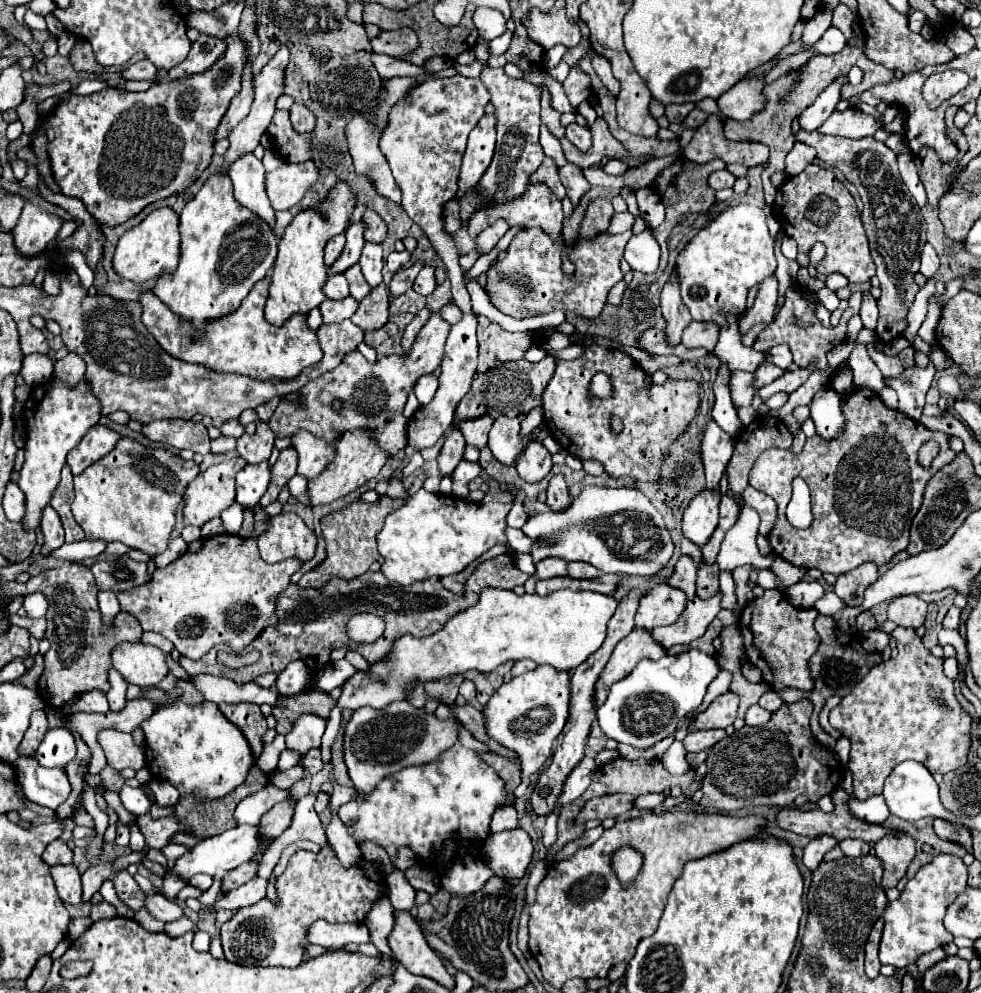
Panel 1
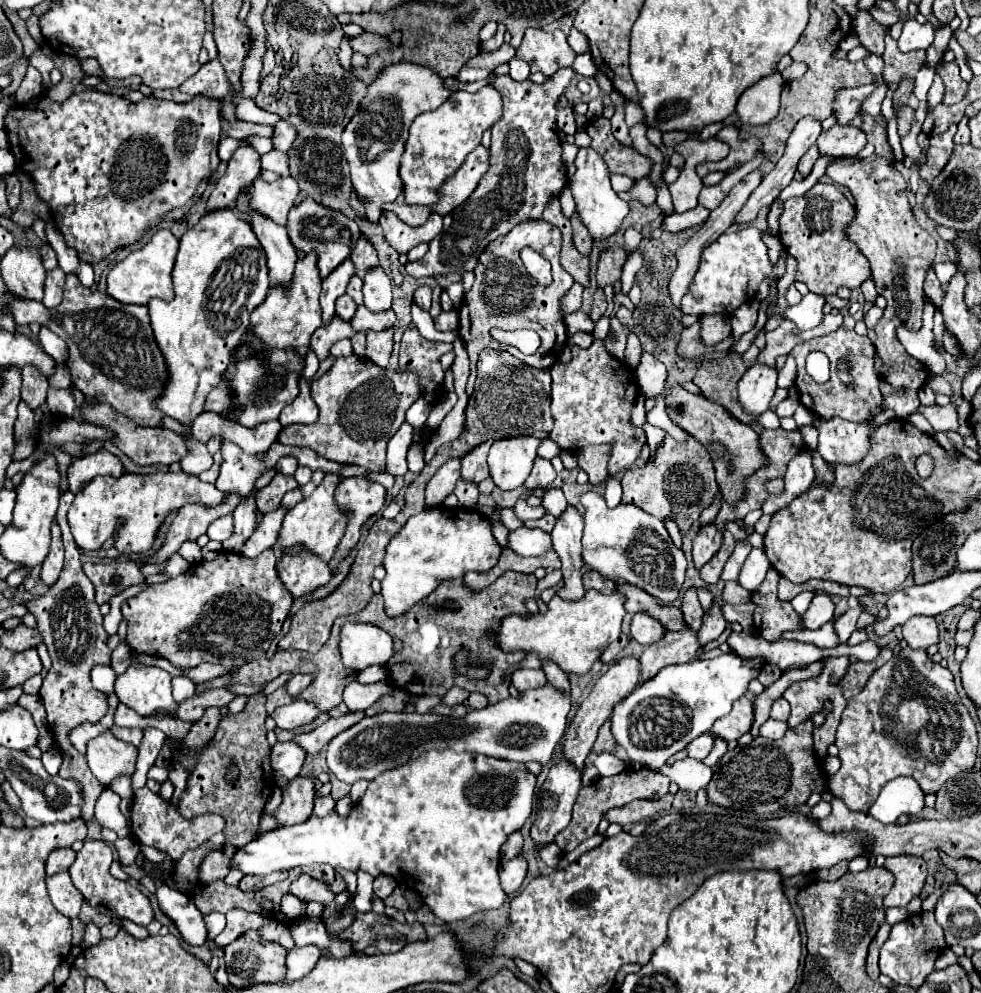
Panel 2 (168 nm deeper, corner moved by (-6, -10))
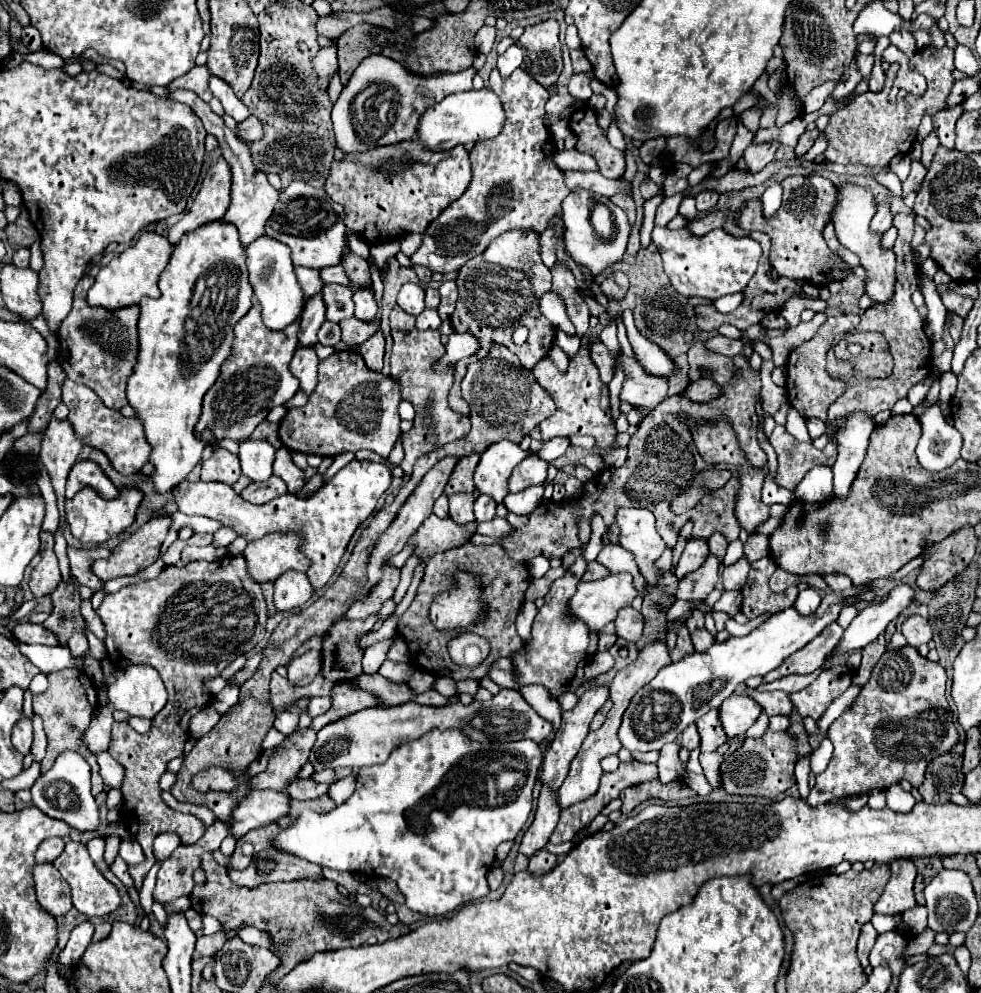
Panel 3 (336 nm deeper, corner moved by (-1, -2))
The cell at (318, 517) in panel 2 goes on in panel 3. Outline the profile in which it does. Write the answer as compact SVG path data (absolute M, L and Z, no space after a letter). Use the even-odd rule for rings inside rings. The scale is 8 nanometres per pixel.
M267 534L267 538L247 544L243 556L249 578L257 584L275 582L287 570L307 572L307 558L299 554L295 534Z

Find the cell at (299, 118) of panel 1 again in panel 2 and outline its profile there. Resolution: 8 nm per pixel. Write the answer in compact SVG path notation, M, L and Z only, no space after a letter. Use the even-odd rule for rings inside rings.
M280 120L280 122L274 126L274 130L276 130L276 134L274 134L274 138L272 138L274 148L276 148L276 150L282 150L282 152L288 152L288 150L294 146L296 138L298 138L296 126L292 126L292 124L286 122L286 120Z

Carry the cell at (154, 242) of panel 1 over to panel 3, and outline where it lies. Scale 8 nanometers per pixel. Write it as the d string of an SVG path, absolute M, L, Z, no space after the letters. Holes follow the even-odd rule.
M145 232L133 246L129 246L125 252L115 256L107 266L99 268L99 274L95 276L95 284L87 294L87 304L91 308L99 306L107 310L119 310L125 306L139 304L143 296L159 298L157 278L167 266L171 252L173 252L173 246L167 242L167 238L155 232Z

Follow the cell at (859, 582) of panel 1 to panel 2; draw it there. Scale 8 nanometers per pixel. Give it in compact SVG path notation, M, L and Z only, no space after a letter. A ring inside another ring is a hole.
M858 604L858 606L846 610L846 614L836 620L836 632L838 632L842 644L844 644L844 642L850 638L850 634L856 630L856 622L858 622L858 618L860 618L862 612L866 612L866 606L864 606L864 604Z

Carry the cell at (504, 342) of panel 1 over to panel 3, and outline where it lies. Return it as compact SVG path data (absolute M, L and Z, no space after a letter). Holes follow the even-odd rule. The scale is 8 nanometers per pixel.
M511 230L511 234L501 234L487 246L483 254L477 254L459 270L455 282L459 288L459 300L455 312L451 314L453 330L473 332L481 342L481 350L475 356L457 362L455 382L447 400L451 410L469 416L470 406L462 397L461 382L471 362L481 360L483 354L489 354L489 348L493 344L499 344L509 348L525 370L533 370L533 366L545 358L551 348L555 328L545 316L537 316L537 304L541 296L551 290L551 272L539 258L539 234L531 234L531 230ZM519 326L525 326L529 330L527 342L521 346L513 344L511 340L513 330Z

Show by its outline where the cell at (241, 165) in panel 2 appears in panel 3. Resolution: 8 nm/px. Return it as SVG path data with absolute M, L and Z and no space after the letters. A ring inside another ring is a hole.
M221 158L215 166L209 168L191 210L183 216L181 222L171 226L167 236L169 244L175 246L185 234L197 230L199 226L221 220L231 200L229 194L231 194L231 170L227 162L223 162Z

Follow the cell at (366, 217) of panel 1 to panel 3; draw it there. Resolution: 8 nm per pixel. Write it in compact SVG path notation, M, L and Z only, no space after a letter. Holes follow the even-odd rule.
M353 252L347 254L347 258L341 262L343 270L351 282L351 288L369 288L371 286L371 272L369 272L369 264L367 260L355 256Z

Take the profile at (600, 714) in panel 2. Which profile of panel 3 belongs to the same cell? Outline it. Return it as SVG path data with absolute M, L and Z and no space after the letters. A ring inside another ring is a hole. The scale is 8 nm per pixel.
M599 686L597 688L589 688L579 698L579 702L577 702L577 706L573 710L561 714L561 728L559 728L555 740L551 742L551 746L547 748L545 758L543 758L543 768L541 768L541 776L539 776L543 786L549 786L551 790L557 790L563 784L563 780L567 778L567 772L569 772L569 764L577 756L577 752L579 752L587 732L589 732L589 724L591 724L595 712L605 704L607 698L609 698L609 688L599 688Z

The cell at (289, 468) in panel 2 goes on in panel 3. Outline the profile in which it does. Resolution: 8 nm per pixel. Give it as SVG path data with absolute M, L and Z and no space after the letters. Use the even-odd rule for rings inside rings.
M281 448L277 450L277 458L275 458L275 464L273 464L273 472L275 476L279 476L285 484L287 484L287 490L289 494L299 494L301 488L305 486L305 474L303 470L299 470L293 460L291 460L291 452L287 448Z

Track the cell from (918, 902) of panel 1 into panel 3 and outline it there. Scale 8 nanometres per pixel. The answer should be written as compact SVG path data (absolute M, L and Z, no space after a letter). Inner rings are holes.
M885 932L877 936L877 942L869 954L869 964L875 966L883 966L887 964L891 968L891 972L895 976L901 974L901 970L905 968L905 958L901 956L905 946L909 942L907 934L897 934L897 932Z

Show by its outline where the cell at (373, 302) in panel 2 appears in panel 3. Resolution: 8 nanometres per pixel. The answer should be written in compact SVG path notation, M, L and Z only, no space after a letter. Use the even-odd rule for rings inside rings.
M373 288L371 290L355 290L355 296L353 296L353 302L355 302L355 312L353 316L361 322L371 322L375 318L375 312L377 312L377 302L375 302L375 296L373 296Z

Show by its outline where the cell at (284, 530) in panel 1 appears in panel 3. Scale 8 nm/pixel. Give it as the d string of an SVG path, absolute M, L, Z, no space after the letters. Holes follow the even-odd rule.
M291 570L291 574L283 574L283 578L279 578L279 582L275 582L273 602L279 612L299 608L311 596L313 596L313 590L311 590L311 584L307 582L307 576L303 572Z

